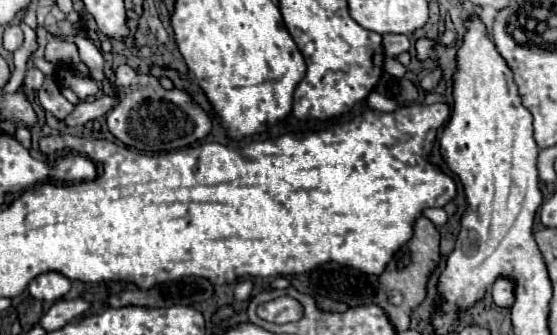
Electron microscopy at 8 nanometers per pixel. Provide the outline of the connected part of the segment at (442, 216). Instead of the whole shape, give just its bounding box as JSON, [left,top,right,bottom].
[425,208,447,226]

